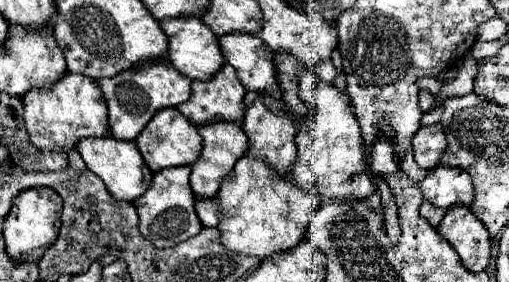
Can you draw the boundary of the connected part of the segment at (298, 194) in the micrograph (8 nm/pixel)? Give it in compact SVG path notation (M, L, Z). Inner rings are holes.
M242 156L236 162L232 176L222 180L216 194L218 206L218 230L220 244L232 252L266 260L276 252L294 248L300 238L306 236L306 228L312 224L312 218L320 206L316 196L294 188L290 176L278 176L270 170L268 164Z

